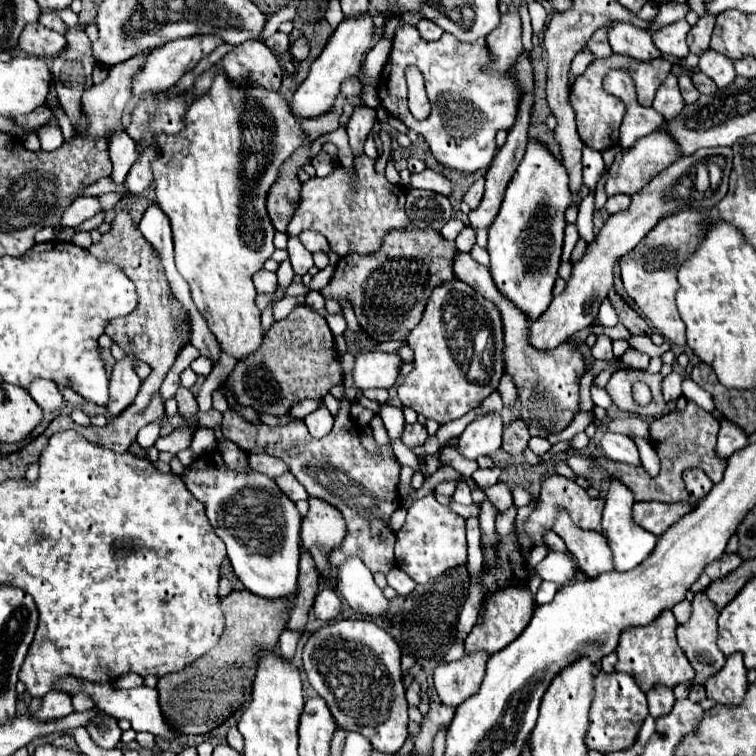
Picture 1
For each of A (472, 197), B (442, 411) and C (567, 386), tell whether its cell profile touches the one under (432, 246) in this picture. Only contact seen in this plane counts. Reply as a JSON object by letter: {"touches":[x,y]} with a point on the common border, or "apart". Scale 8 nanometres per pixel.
{"A":"apart","B":{"touches":[425,305]},"C":{"touches":[452,265]}}

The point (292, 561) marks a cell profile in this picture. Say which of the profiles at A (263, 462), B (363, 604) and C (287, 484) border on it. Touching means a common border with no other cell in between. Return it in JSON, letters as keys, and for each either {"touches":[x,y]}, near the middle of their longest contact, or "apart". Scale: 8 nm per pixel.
{"A":{"touches":[260,472]},"B":"apart","C":{"touches":[283,491]}}

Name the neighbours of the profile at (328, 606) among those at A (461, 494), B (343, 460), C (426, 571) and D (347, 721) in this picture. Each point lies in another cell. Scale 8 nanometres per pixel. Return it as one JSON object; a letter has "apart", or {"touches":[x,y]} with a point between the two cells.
{"A":"apart","B":"apart","C":"apart","D":{"touches":[331,622]}}

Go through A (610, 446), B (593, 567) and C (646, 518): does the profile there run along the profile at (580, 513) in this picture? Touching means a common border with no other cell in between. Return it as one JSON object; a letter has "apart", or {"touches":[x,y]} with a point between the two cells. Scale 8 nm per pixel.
{"A":"apart","B":{"touches":[573,522]},"C":"apart"}

